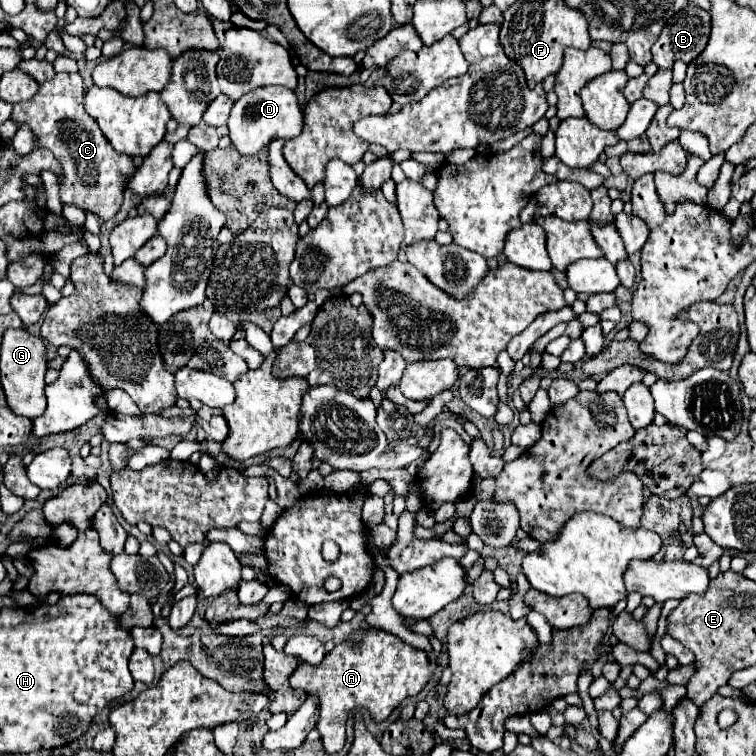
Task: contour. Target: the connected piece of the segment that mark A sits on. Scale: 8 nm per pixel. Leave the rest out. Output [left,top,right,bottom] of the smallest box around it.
[291,630,433,754]

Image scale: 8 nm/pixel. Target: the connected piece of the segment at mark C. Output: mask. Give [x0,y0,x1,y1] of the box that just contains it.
[9,72,135,222]

